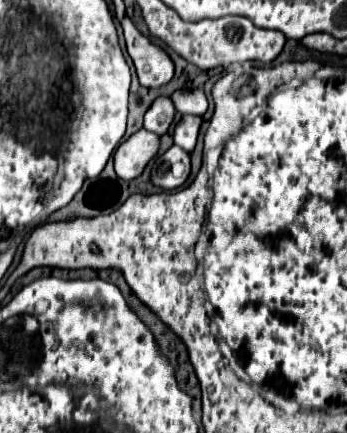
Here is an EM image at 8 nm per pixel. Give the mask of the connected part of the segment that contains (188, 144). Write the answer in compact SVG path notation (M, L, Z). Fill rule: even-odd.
M183 116L179 120L179 124L175 126L175 144L181 146L187 152L193 152L197 136L199 136L199 128L201 128L203 118L201 116Z

